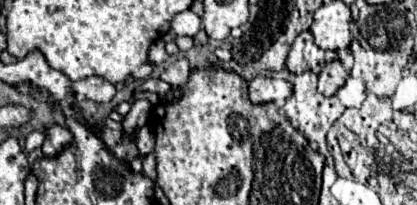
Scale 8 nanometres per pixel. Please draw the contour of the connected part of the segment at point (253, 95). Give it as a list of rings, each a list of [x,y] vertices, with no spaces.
[[[258,75],[254,81],[250,81],[248,87],[248,97],[252,103],[282,103],[284,99],[288,99],[288,95],[292,95],[292,83],[286,79],[274,79],[274,77],[266,77],[266,75]]]

